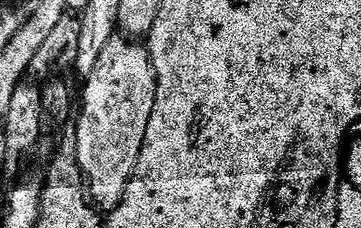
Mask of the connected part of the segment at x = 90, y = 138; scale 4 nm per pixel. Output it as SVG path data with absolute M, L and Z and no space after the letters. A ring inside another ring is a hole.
M118 34L106 44L106 50L102 50L97 65L83 83L82 116L77 117L74 126L79 164L83 168L85 183L88 185L93 203L103 211L111 212L121 204L125 196L126 186L133 176L145 142L146 128L156 101L156 72L152 68L152 58L148 54L147 47L143 43L133 42Z

